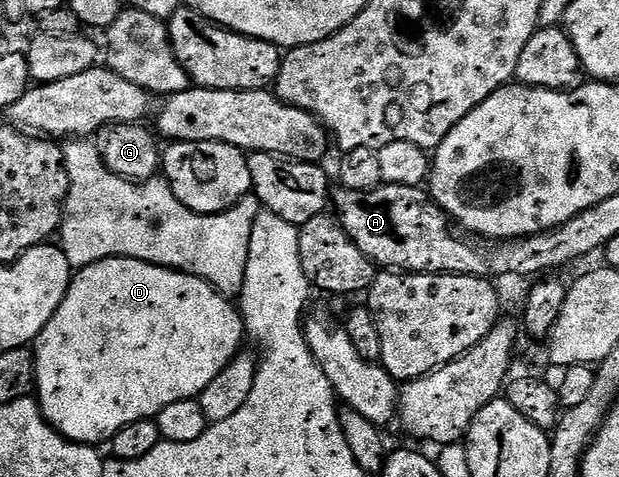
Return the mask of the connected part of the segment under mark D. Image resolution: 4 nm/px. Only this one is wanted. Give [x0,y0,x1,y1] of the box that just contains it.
[34,257,246,446]

